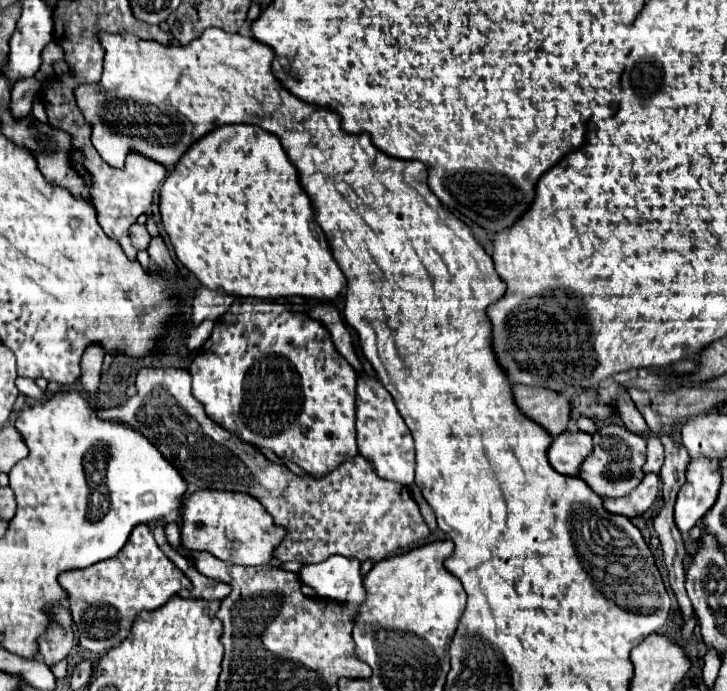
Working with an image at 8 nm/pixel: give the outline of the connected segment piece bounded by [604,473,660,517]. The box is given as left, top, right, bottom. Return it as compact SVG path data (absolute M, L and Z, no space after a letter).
M648 473L640 485L624 497L606 497L606 509L610 509L612 513L620 513L626 517L636 517L642 515L658 497L658 481L660 477L654 473Z

